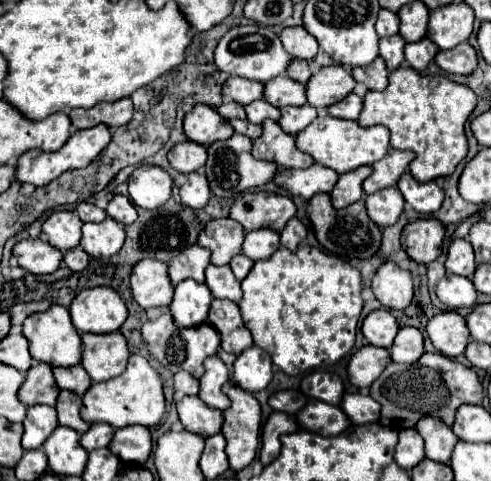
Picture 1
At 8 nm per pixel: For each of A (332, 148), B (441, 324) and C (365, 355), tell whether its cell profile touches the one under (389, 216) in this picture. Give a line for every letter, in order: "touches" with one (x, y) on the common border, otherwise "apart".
A: apart
B: apart
C: apart

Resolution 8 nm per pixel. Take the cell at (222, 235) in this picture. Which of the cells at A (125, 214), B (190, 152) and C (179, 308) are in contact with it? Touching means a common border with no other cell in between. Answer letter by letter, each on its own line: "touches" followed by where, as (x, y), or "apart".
A: apart
B: apart
C: apart

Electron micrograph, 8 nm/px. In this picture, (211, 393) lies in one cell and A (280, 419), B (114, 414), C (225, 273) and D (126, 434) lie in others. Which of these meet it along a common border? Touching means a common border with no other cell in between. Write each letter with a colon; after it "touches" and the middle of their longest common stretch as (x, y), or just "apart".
A: apart
B: apart
C: apart
D: apart

